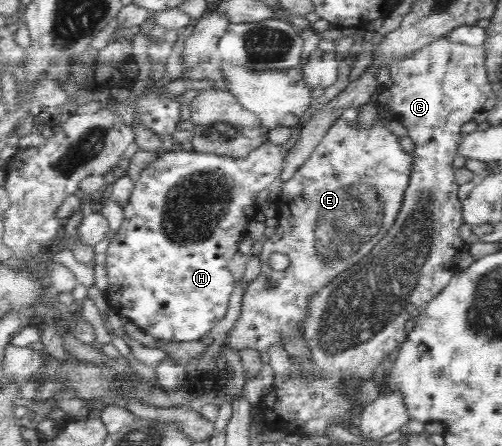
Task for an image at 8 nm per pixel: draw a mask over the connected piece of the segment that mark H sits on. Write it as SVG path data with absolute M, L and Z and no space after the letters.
M268 141L262 143L250 151L246 157L230 157L228 155L216 155L210 153L176 151L167 152L152 161L141 173L138 181L135 182L135 189L132 193L130 204L123 211L122 223L115 237L108 243L106 249L106 271L108 272L108 291L104 293L110 308L118 311L134 325L138 325L146 335L156 339L168 341L184 341L201 339L207 331L212 329L228 311L230 297L234 293L237 279L230 272L229 262L238 252L238 245L246 234L245 225L254 218L257 213L255 206L256 195L260 191L270 188L285 171L285 164L289 154L293 151L294 144L275 143Z

